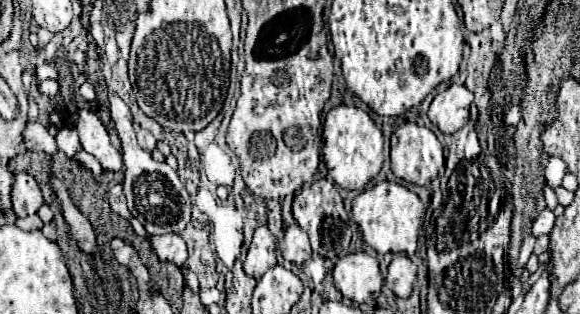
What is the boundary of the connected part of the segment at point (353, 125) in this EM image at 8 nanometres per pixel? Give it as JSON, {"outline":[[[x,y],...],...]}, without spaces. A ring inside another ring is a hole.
{"outline":[[[335,106],[327,112],[323,124],[323,160],[329,176],[345,190],[361,192],[383,166],[383,134],[367,112],[355,106]]]}

